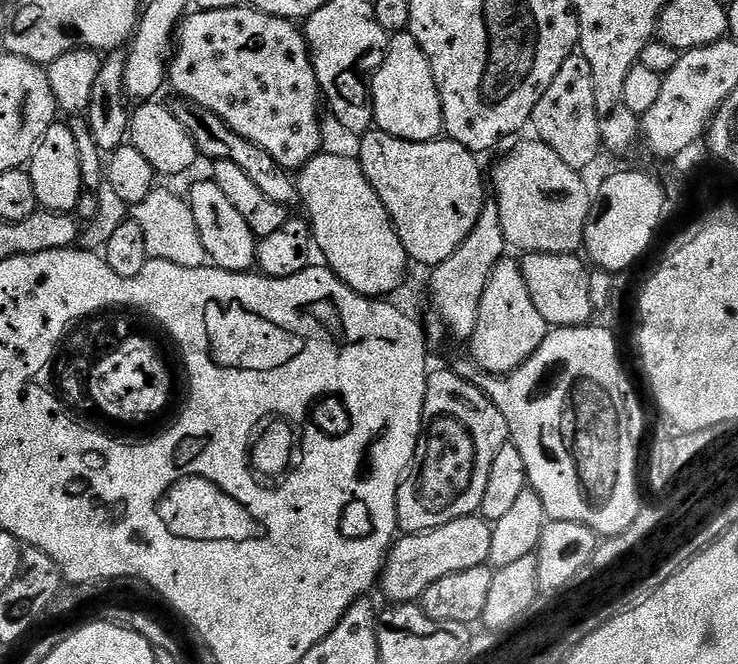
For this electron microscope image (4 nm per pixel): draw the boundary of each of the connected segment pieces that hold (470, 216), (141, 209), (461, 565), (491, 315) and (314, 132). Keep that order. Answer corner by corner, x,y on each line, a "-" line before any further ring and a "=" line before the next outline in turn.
369,130
359,140
358,159
362,170
370,186
374,186
378,198
382,198
382,206
386,206
386,214
390,214
392,225
396,227
409,261
416,263
417,260
420,264
428,264
427,266
446,262
446,258
450,258
450,254
454,254
454,250
458,250
462,242
466,242
486,203
486,176
480,173
477,153
447,138
410,142
379,130
=
157,186
145,200
131,205
130,216
138,222
138,226
142,226
151,259
174,262
174,266
189,270
203,269
209,263
206,246
202,246
202,238
198,238
192,206
183,195
175,196
170,189
=
463,516
432,532
404,534
388,549
388,556
382,561
378,588
396,604
419,601
420,595
438,578
446,574
458,574
474,566
489,563
492,524
483,516
=
511,258
499,260
486,282
486,290
482,294
482,306
478,310
478,326
474,330
470,341
472,353
471,359
477,368
489,374
507,374
513,372
518,366
522,366
542,346
542,342
548,336
550,325
538,314
534,306
534,298
530,298
530,290
526,286
524,269
519,263
516,264
=
209,8
207,10
196,10
185,15
178,25
178,35
174,40
174,55
168,65
168,80
177,97
192,100
198,106
208,107
226,124
232,131
236,131
244,139
256,143
262,150
266,150
274,161
289,170
303,168
310,158
319,156
322,151
324,136
320,133
320,108
322,112
322,93
320,83
316,77
316,71
312,65
312,54
308,50
308,41
304,33
291,20
284,20
281,16
271,16
265,12
259,12
257,8

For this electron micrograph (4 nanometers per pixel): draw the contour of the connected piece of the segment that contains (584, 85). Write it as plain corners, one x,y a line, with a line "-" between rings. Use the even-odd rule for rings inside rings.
574,54
562,62
562,70
554,77
554,82
538,98
538,106
534,106
534,114
530,121
535,139
541,140
566,166
576,172
583,173
602,153
600,142
600,119
594,102
594,74
590,70
590,62
579,54

